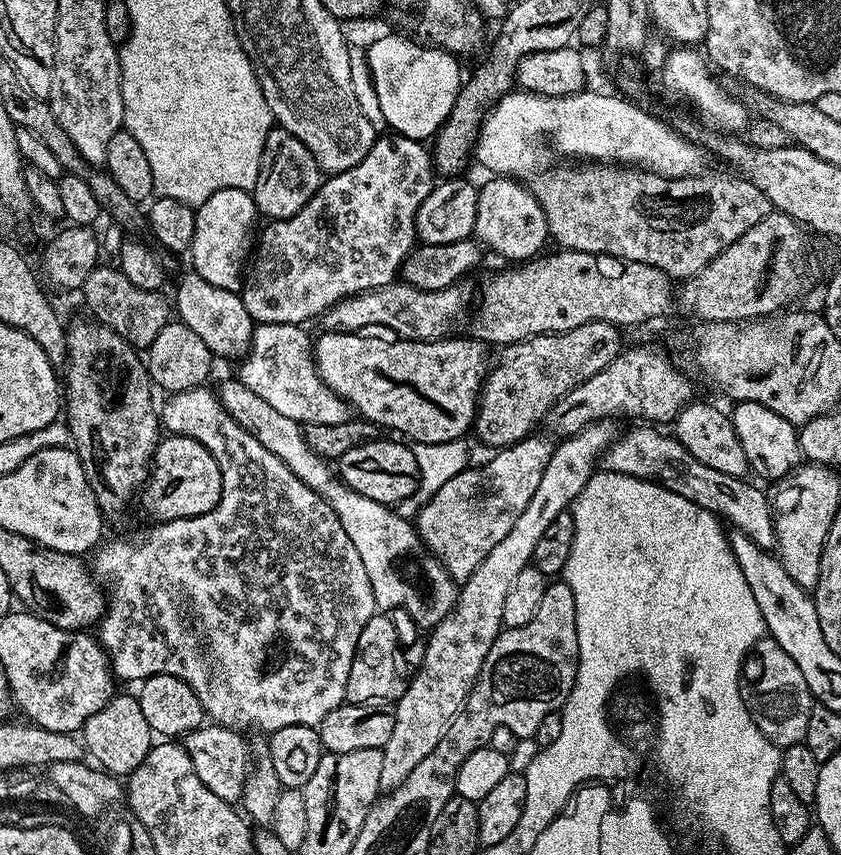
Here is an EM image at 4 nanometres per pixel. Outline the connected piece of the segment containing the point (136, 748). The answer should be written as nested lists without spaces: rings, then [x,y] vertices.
[[[113,695],[112,699],[84,723],[82,743],[89,757],[93,756],[95,763],[106,772],[111,772],[117,778],[127,778],[138,766],[142,766],[142,758],[151,750],[154,743],[154,733],[151,726],[142,715],[142,706],[135,695]]]

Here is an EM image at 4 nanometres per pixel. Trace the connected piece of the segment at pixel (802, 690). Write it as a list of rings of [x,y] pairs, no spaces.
[[[762,638],[744,658],[740,674],[740,697],[758,730],[770,743],[783,750],[808,739],[808,723],[814,714],[814,701],[798,670],[798,662],[771,638]]]

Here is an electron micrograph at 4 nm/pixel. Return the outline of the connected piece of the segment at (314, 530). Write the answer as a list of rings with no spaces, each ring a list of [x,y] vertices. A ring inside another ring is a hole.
[[[201,386],[201,387],[196,387],[196,388],[192,388],[192,389],[186,389],[186,390],[185,390],[185,392],[174,392],[174,393],[171,393],[171,395],[169,395],[169,396],[168,396],[168,397],[167,397],[167,399],[169,399],[169,400],[168,400],[168,401],[166,401],[166,402],[165,402],[165,404],[164,404],[164,405],[162,405],[162,406],[161,406],[161,405],[159,405],[159,408],[158,408],[158,415],[159,415],[159,418],[160,418],[160,422],[161,422],[161,425],[163,425],[163,427],[164,427],[164,428],[165,428],[165,429],[167,429],[167,431],[168,431],[168,432],[169,432],[169,433],[171,433],[171,435],[173,435],[173,436],[185,436],[185,437],[186,437],[186,438],[194,438],[194,439],[195,439],[195,440],[197,440],[197,441],[198,441],[198,442],[202,442],[202,446],[206,446],[206,450],[210,450],[210,454],[214,454],[214,462],[218,462],[218,470],[222,470],[222,494],[221,494],[221,495],[220,495],[220,501],[219,501],[219,502],[218,502],[218,506],[214,506],[214,510],[210,510],[210,511],[209,511],[209,512],[207,512],[207,513],[206,513],[206,514],[202,514],[202,515],[201,515],[201,516],[187,516],[187,517],[186,517],[186,518],[182,518],[182,519],[181,519],[181,520],[165,520],[165,521],[163,521],[163,522],[160,522],[160,523],[157,523],[157,524],[156,524],[156,525],[155,525],[155,526],[156,526],[156,527],[157,527],[157,528],[152,528],[152,529],[150,529],[150,530],[149,530],[149,532],[148,532],[148,536],[144,536],[144,537],[142,537],[142,538],[141,538],[141,540],[112,540],[112,541],[110,541],[110,542],[109,542],[109,544],[107,544],[107,542],[104,542],[104,543],[101,543],[101,544],[100,544],[100,545],[99,545],[99,547],[97,547],[97,548],[96,548],[96,549],[95,549],[95,552],[94,552],[94,555],[93,555],[93,556],[92,556],[92,557],[91,557],[91,559],[92,559],[92,558],[93,558],[93,560],[90,560],[90,567],[91,567],[91,569],[92,569],[92,571],[93,571],[93,573],[94,573],[94,575],[95,575],[95,577],[96,577],[96,579],[97,579],[97,581],[99,581],[99,583],[100,583],[100,584],[101,584],[101,585],[104,585],[104,586],[107,586],[107,587],[108,587],[108,588],[109,588],[109,589],[110,589],[110,599],[109,599],[109,600],[108,600],[108,601],[107,601],[107,604],[106,604],[106,611],[105,611],[105,613],[104,613],[104,615],[103,615],[103,616],[101,616],[101,617],[100,617],[100,619],[99,619],[99,621],[98,621],[98,629],[99,629],[99,628],[100,628],[100,632],[99,632],[99,631],[98,631],[98,639],[99,639],[99,641],[100,641],[100,644],[101,644],[101,646],[103,646],[103,648],[104,648],[104,652],[105,652],[105,654],[106,654],[106,655],[108,655],[108,663],[109,663],[109,664],[111,664],[111,665],[112,665],[112,674],[113,674],[113,677],[115,677],[115,679],[116,679],[116,680],[117,680],[117,681],[120,681],[120,680],[136,680],[136,681],[135,681],[135,682],[143,682],[143,681],[146,681],[146,680],[149,680],[149,678],[150,678],[150,677],[151,677],[151,676],[157,676],[157,675],[158,675],[158,674],[170,674],[170,675],[171,675],[171,676],[173,676],[173,677],[174,677],[174,678],[182,678],[182,682],[186,682],[186,686],[190,686],[190,690],[194,690],[194,694],[198,694],[198,702],[202,702],[202,706],[203,706],[203,707],[204,707],[204,714],[205,714],[205,717],[207,717],[207,719],[208,719],[208,720],[209,720],[209,721],[212,721],[212,722],[215,722],[215,723],[218,723],[218,724],[221,724],[221,725],[222,725],[222,726],[223,726],[223,728],[234,728],[234,729],[237,729],[237,730],[245,730],[245,729],[244,729],[244,728],[256,728],[256,729],[252,729],[252,730],[259,730],[259,731],[260,731],[260,732],[261,732],[261,733],[264,733],[264,734],[271,734],[271,733],[274,733],[274,732],[277,732],[277,731],[278,731],[278,730],[282,730],[282,726],[298,726],[298,725],[299,725],[299,724],[310,724],[310,725],[313,725],[313,726],[316,726],[316,725],[319,725],[319,722],[320,722],[320,720],[321,720],[321,719],[322,719],[322,718],[326,718],[326,714],[330,714],[330,710],[334,710],[334,709],[335,709],[335,708],[336,708],[336,707],[337,707],[337,706],[339,706],[339,705],[340,705],[340,704],[343,704],[343,703],[345,703],[345,699],[344,699],[344,695],[345,695],[345,694],[346,694],[346,682],[347,682],[347,681],[348,681],[348,679],[349,679],[349,678],[350,678],[350,666],[351,666],[351,665],[352,665],[352,663],[353,663],[353,662],[354,662],[354,654],[355,654],[355,653],[356,653],[356,647],[357,647],[357,646],[358,646],[358,638],[359,638],[359,637],[360,637],[360,635],[361,635],[361,634],[362,634],[362,630],[363,630],[363,629],[364,629],[364,627],[365,627],[365,626],[366,626],[366,622],[370,622],[370,618],[371,618],[371,617],[372,617],[372,616],[374,616],[374,615],[377,615],[377,612],[378,612],[378,609],[377,609],[377,607],[376,607],[376,603],[375,603],[375,602],[374,602],[374,590],[370,590],[370,577],[369,577],[369,576],[367,576],[367,574],[366,574],[366,566],[362,566],[362,558],[358,558],[358,550],[354,550],[354,542],[350,542],[350,537],[348,537],[348,535],[346,535],[346,530],[342,530],[342,522],[338,522],[338,514],[334,514],[334,510],[333,510],[333,509],[332,509],[332,508],[331,508],[331,507],[330,507],[330,505],[329,505],[329,504],[328,504],[328,503],[327,503],[327,502],[325,502],[325,501],[324,501],[324,499],[323,499],[323,498],[321,498],[321,496],[319,496],[319,494],[317,494],[317,492],[315,492],[315,491],[314,491],[314,490],[310,490],[310,486],[306,486],[306,485],[305,485],[305,484],[303,484],[303,483],[302,483],[302,481],[301,481],[301,480],[300,480],[300,479],[298,479],[298,478],[297,478],[297,476],[295,476],[295,474],[293,474],[293,472],[291,472],[291,471],[290,471],[290,469],[288,469],[288,468],[287,468],[287,466],[286,466],[286,465],[285,465],[285,464],[284,464],[284,463],[282,463],[282,461],[280,461],[280,460],[279,460],[279,459],[278,459],[278,458],[274,458],[274,454],[270,454],[270,450],[266,450],[266,446],[262,446],[262,442],[258,442],[258,438],[254,438],[254,434],[250,434],[250,433],[249,433],[249,432],[247,432],[247,431],[246,431],[246,430],[242,430],[242,426],[241,426],[241,425],[240,425],[240,423],[239,423],[239,422],[237,422],[237,421],[236,421],[236,419],[235,419],[235,418],[234,418],[234,417],[232,417],[232,416],[231,416],[231,415],[230,415],[230,413],[228,413],[228,412],[227,412],[227,411],[226,411],[226,409],[225,409],[225,408],[224,408],[224,407],[223,407],[223,406],[222,406],[222,402],[221,402],[221,401],[220,401],[220,397],[219,397],[219,395],[217,395],[217,393],[216,393],[216,392],[215,392],[215,391],[213,391],[213,389],[212,389],[212,392],[211,392],[211,390],[210,390],[210,389],[209,389],[209,388],[210,388],[210,387],[208,387],[208,386]],[[183,596],[184,596],[184,600],[185,600],[185,602],[186,602],[186,603],[188,603],[188,608],[189,608],[189,610],[190,610],[190,611],[192,611],[192,612],[193,612],[193,614],[194,614],[194,615],[196,615],[196,620],[197,620],[197,622],[198,622],[198,623],[200,623],[200,628],[201,628],[201,630],[202,630],[202,631],[204,631],[204,640],[205,640],[205,642],[206,642],[206,643],[208,643],[208,652],[204,652],[204,648],[203,648],[203,646],[202,646],[202,645],[200,645],[200,640],[199,640],[199,638],[198,638],[198,637],[196,637],[196,636],[195,636],[195,634],[194,634],[194,633],[192,633],[192,632],[191,632],[191,630],[190,630],[190,629],[188,629],[188,620],[187,620],[187,618],[186,618],[186,617],[184,617],[184,608],[183,608],[183,606],[182,606],[182,605],[180,605],[180,599],[182,599],[182,598],[183,598]]]

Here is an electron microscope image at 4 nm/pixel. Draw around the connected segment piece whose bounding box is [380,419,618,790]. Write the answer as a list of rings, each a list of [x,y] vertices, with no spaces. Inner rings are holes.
[[[615,419],[599,420],[578,434],[561,439],[553,447],[550,466],[542,470],[542,482],[538,482],[530,502],[526,502],[526,510],[518,514],[506,538],[502,538],[502,542],[498,542],[498,546],[494,546],[494,550],[482,558],[474,574],[470,574],[470,578],[459,585],[456,605],[451,614],[431,629],[429,636],[432,637],[424,648],[420,669],[417,672],[415,669],[407,690],[400,700],[395,701],[394,731],[382,754],[381,789],[391,790],[404,782],[406,774],[410,774],[410,770],[414,770],[414,766],[418,766],[418,762],[422,762],[422,758],[426,758],[426,754],[438,746],[442,734],[460,713],[482,670],[482,662],[486,662],[486,654],[490,654],[490,646],[494,646],[504,628],[502,606],[506,606],[506,594],[510,594],[510,586],[514,586],[518,574],[531,565],[534,546],[538,546],[550,522],[554,522],[558,514],[571,509],[582,486],[586,486],[592,473],[597,471],[598,458],[604,455],[618,435],[616,424]]]

